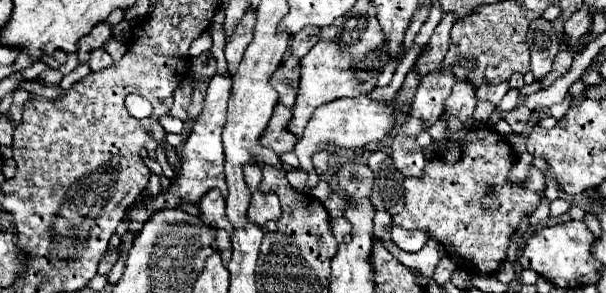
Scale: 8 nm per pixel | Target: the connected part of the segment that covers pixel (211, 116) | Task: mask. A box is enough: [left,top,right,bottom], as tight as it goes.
[130,71,232,231]

